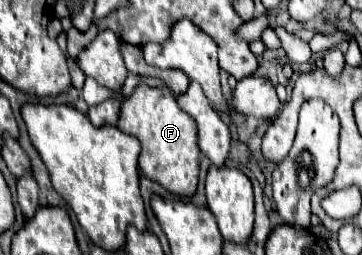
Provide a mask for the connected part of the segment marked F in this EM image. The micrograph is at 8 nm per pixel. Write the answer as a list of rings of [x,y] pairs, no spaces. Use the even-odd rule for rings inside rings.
[[[139,84],[133,94],[123,100],[117,126],[121,132],[135,136],[141,142],[139,170],[149,180],[161,184],[165,190],[177,196],[193,196],[199,182],[199,162],[201,152],[197,144],[195,120],[187,116],[177,104],[175,96],[165,86],[165,90]]]

